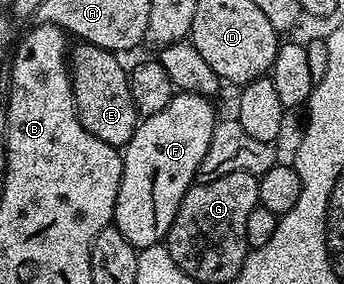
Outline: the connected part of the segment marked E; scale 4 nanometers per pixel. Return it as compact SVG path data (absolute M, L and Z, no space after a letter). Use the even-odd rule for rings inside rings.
M80 42L73 47L70 54L70 75L72 93L83 126L108 145L122 148L133 136L140 115L134 106L133 96L129 94L127 67L124 64L123 67L119 60L121 59L115 53Z

